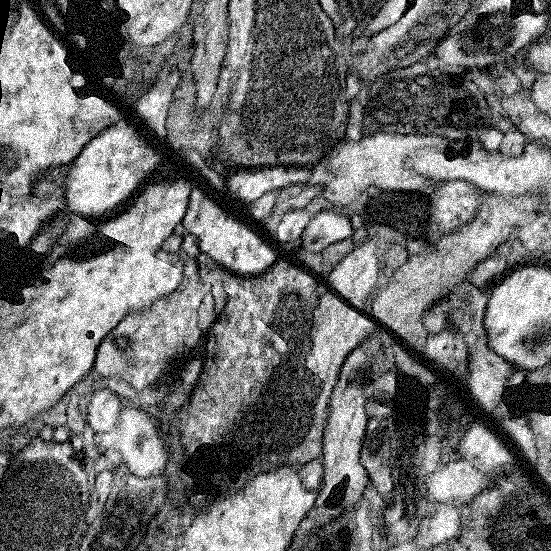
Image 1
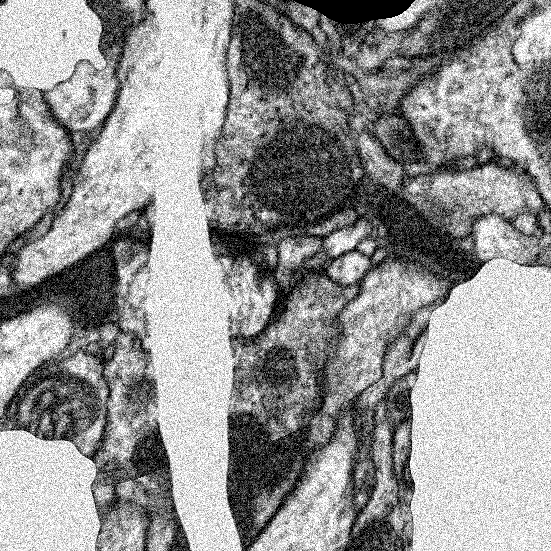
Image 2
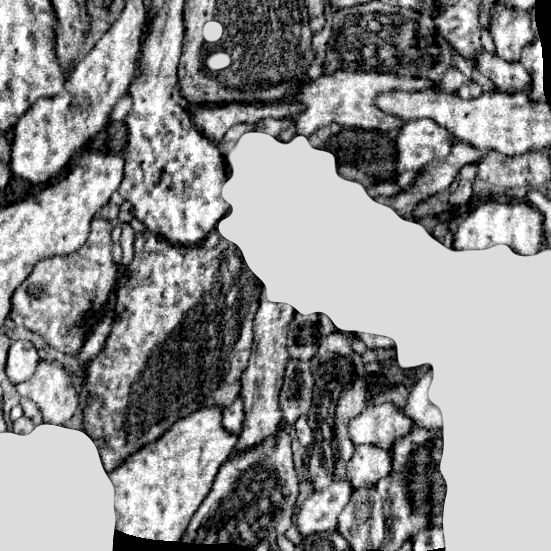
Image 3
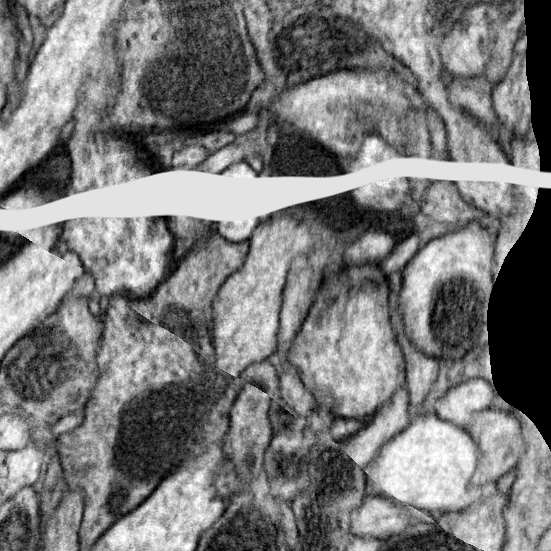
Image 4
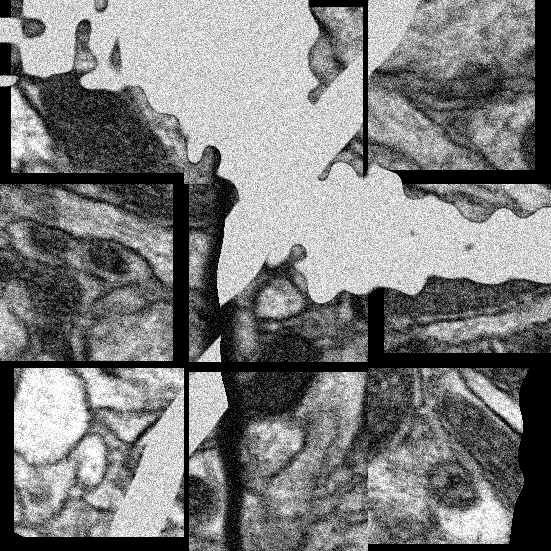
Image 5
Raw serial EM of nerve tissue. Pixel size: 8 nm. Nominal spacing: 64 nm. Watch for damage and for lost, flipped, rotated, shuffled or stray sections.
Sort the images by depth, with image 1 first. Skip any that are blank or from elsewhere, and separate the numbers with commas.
1, 3, 5, 4, 2

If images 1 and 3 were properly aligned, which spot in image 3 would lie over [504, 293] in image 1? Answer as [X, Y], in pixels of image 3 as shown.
[470, 225]

